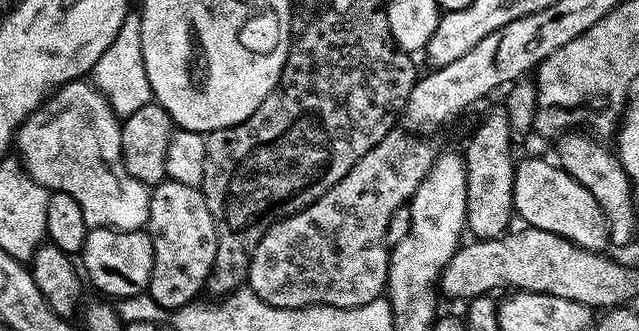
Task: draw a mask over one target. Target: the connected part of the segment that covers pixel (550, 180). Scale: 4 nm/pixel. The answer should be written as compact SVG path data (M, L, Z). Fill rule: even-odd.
M546 157L533 158L516 161L515 179L513 180L513 204L515 205L515 214L523 217L528 227L532 230L544 230L553 232L573 244L577 244L586 250L606 251L609 246L609 227L607 218L603 214L603 209L597 204L593 192L585 188L573 176L569 176L563 171L563 167L554 161L549 162Z

